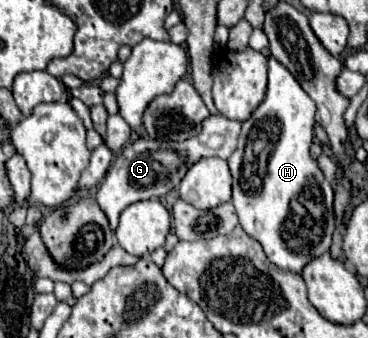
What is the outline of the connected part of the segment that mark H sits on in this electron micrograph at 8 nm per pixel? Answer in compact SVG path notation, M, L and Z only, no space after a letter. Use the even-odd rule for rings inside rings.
M274 56L268 58L268 88L266 96L260 106L250 114L248 120L242 124L242 132L238 138L236 152L228 158L230 172L232 172L232 204L240 216L240 226L246 234L256 238L268 260L274 262L278 268L300 272L308 260L324 254L330 250L332 232L326 232L326 214L328 224L334 226L334 188L324 178L324 172L318 166L318 160L310 156L310 146L314 140L314 100L304 92L298 80L282 66ZM262 182L256 194L248 192L246 184Z

